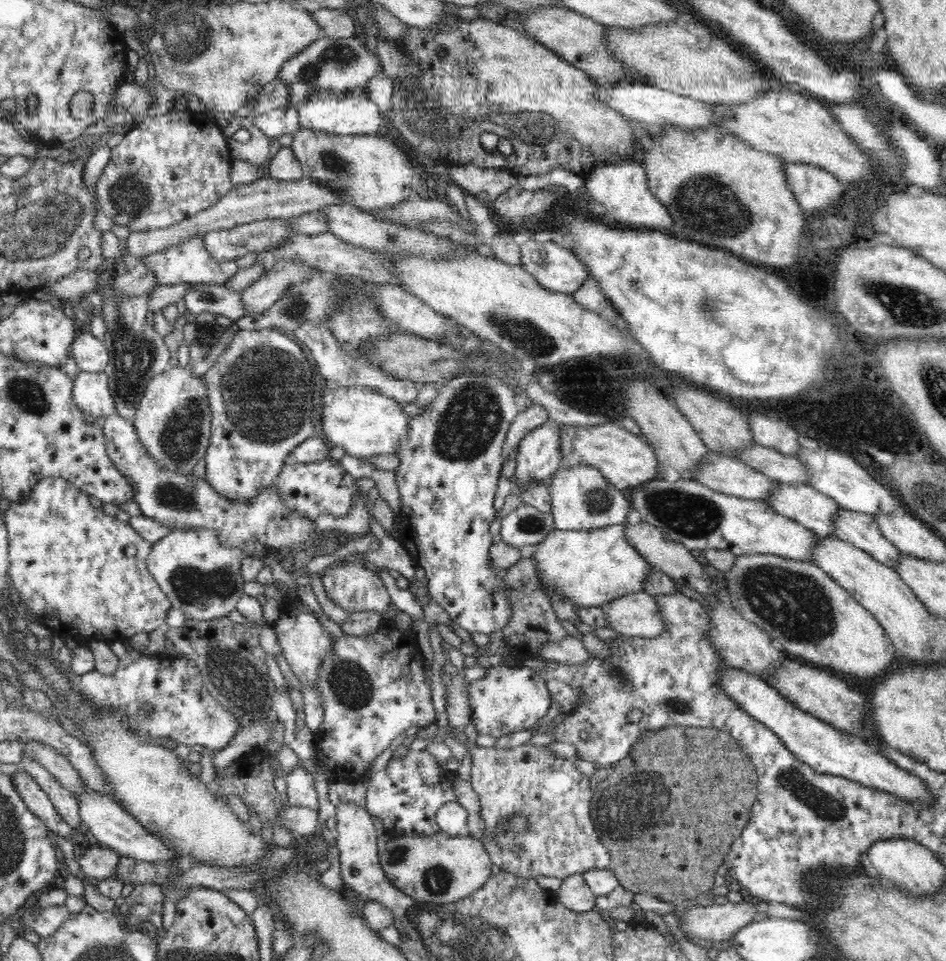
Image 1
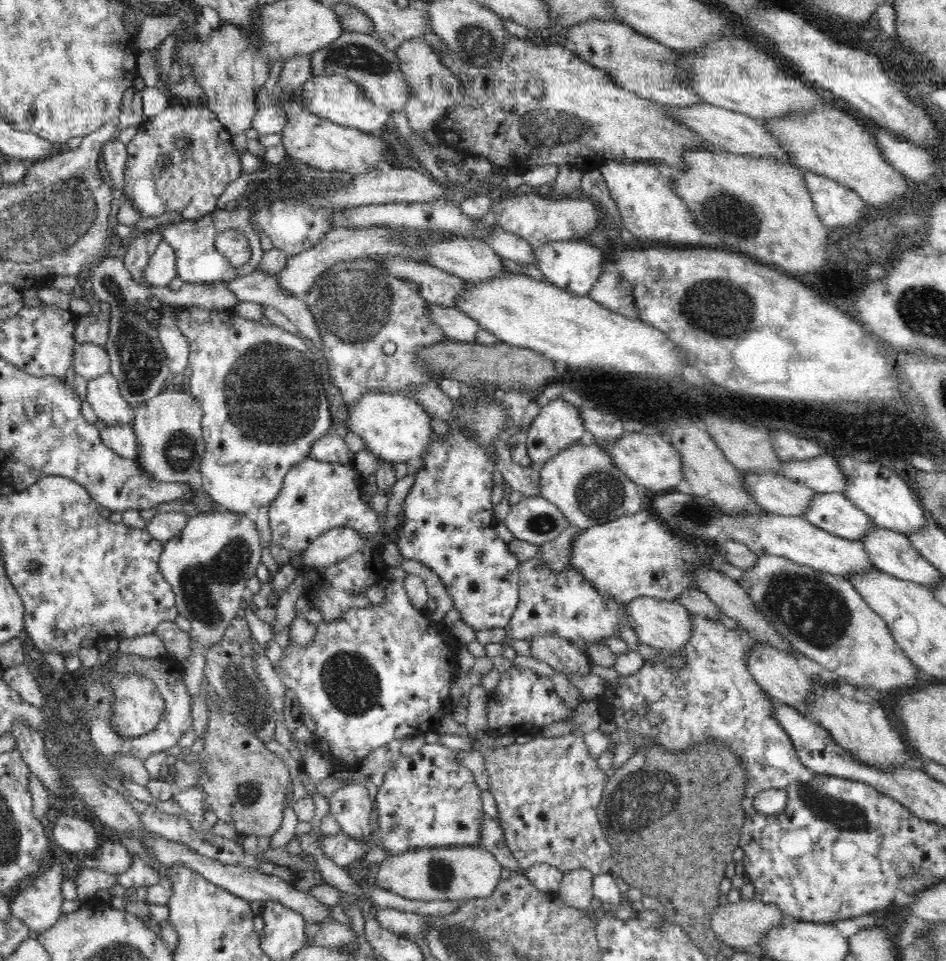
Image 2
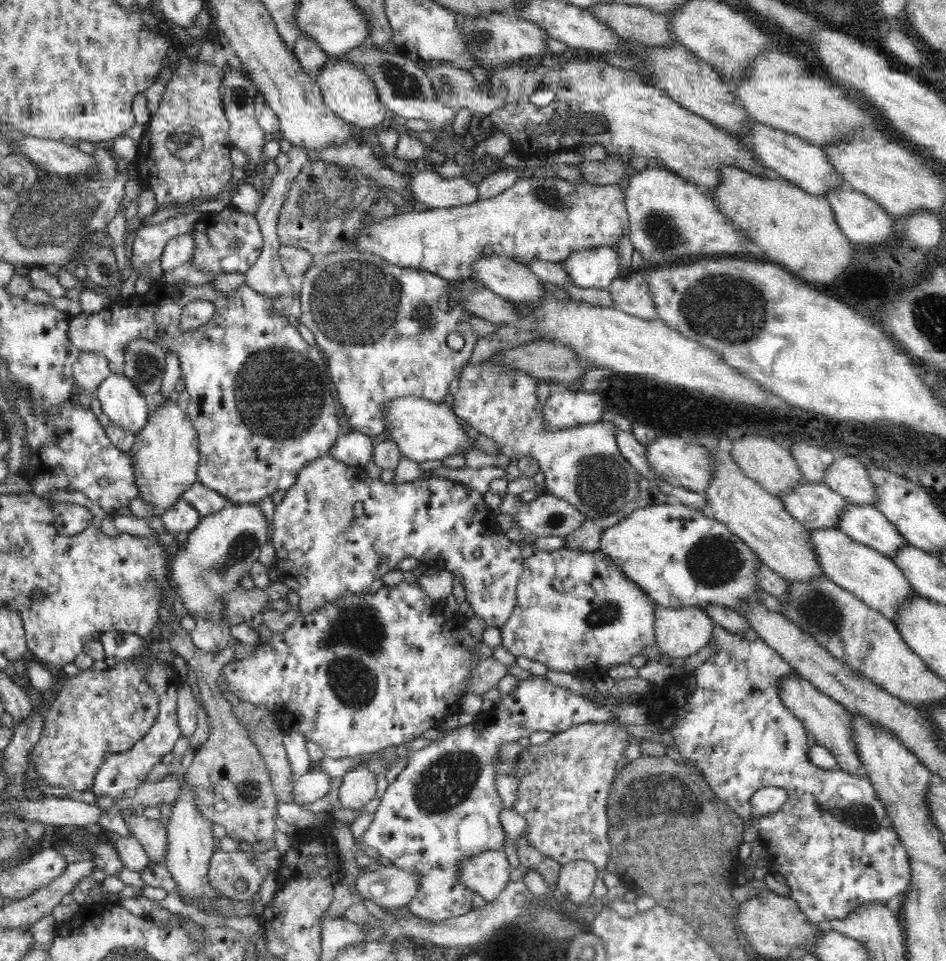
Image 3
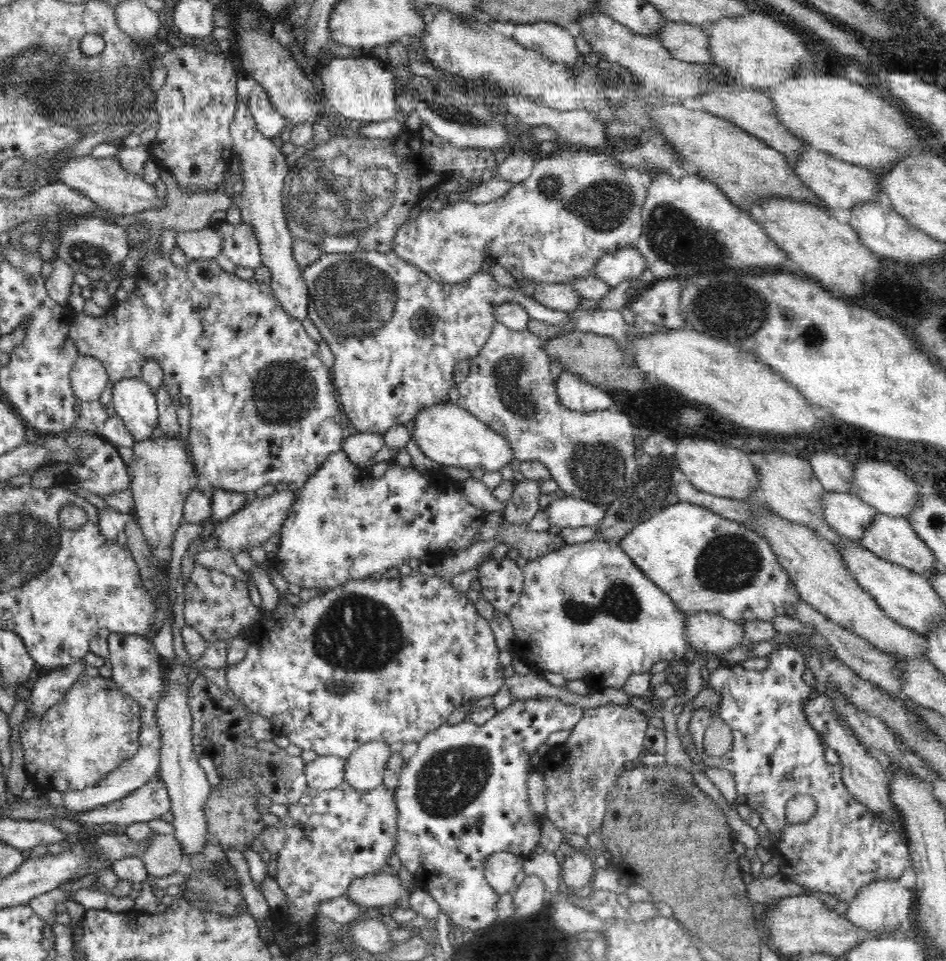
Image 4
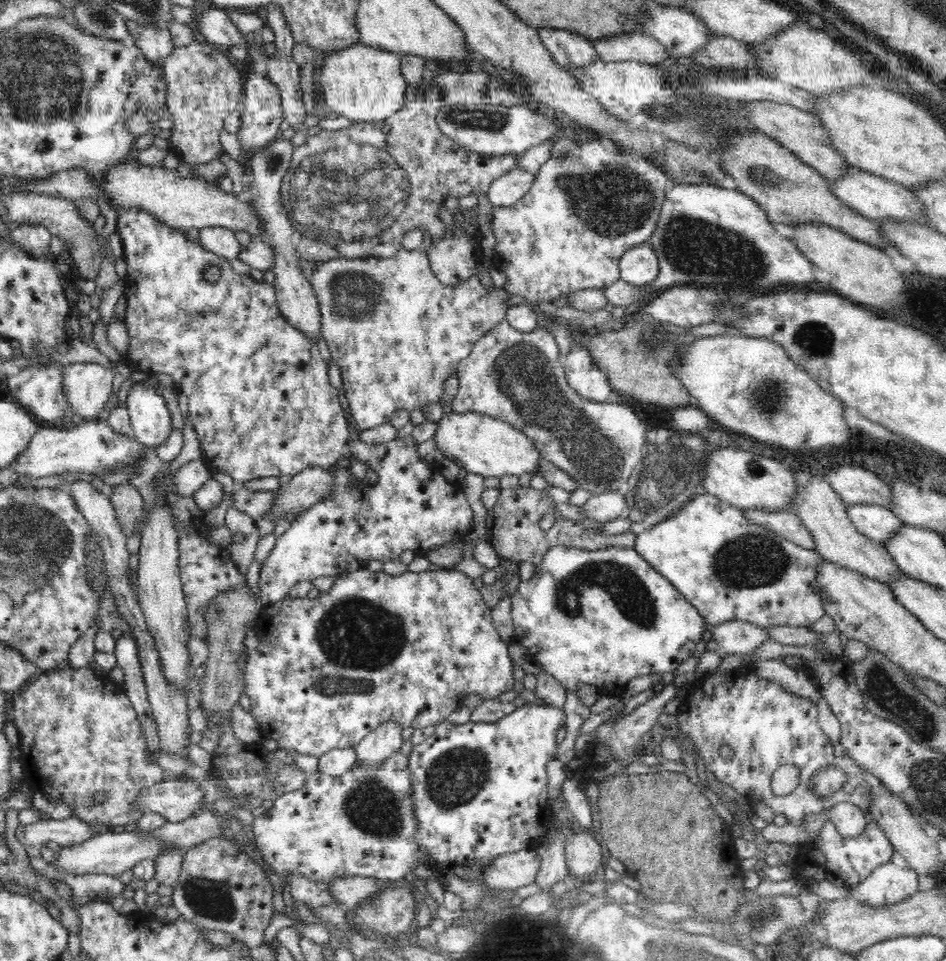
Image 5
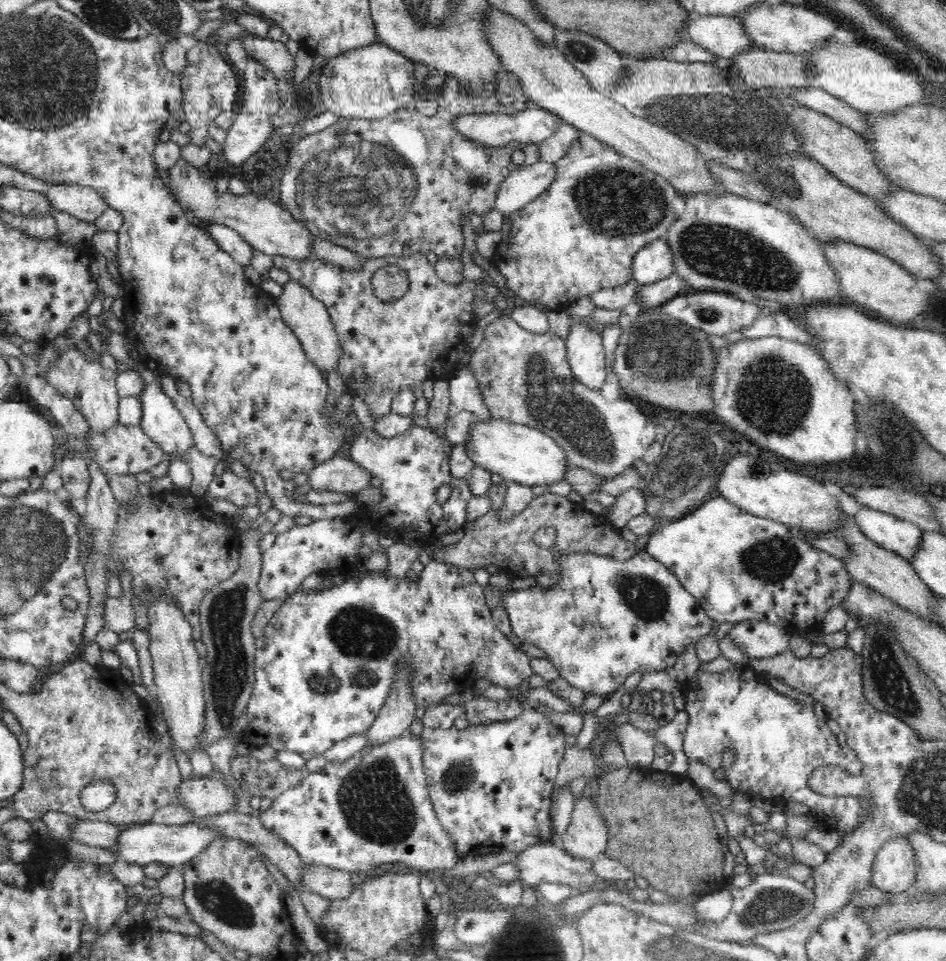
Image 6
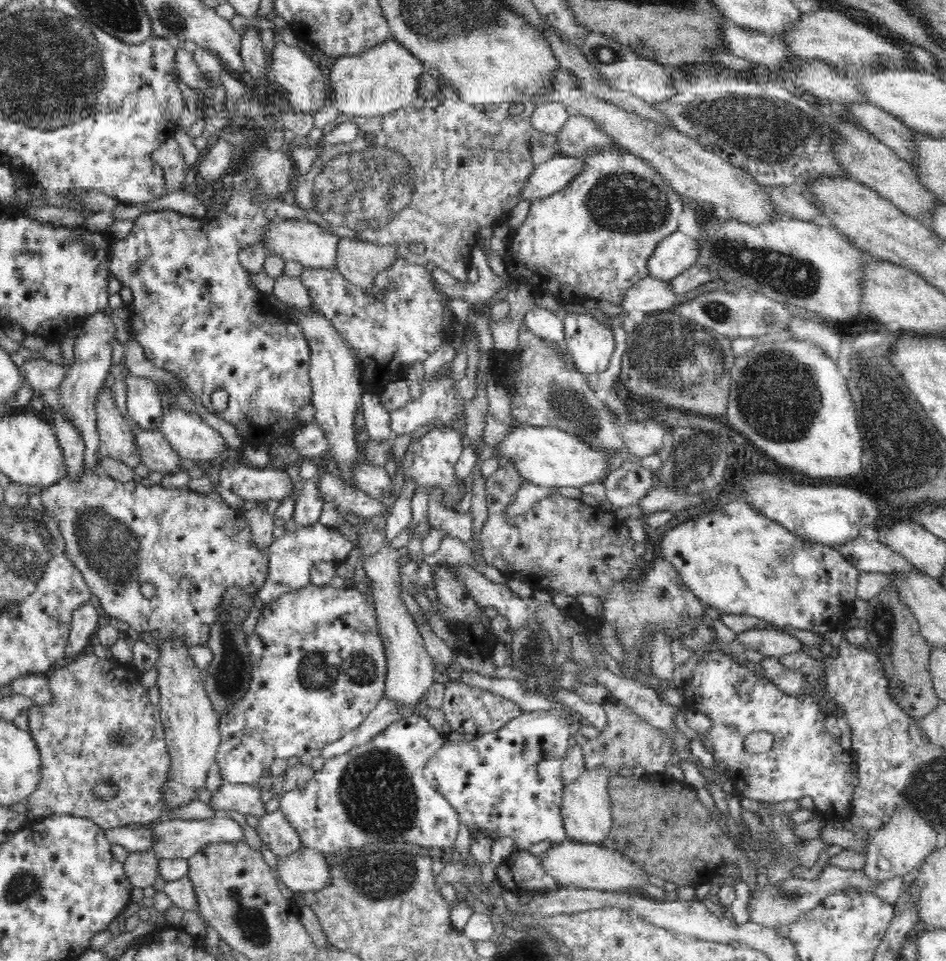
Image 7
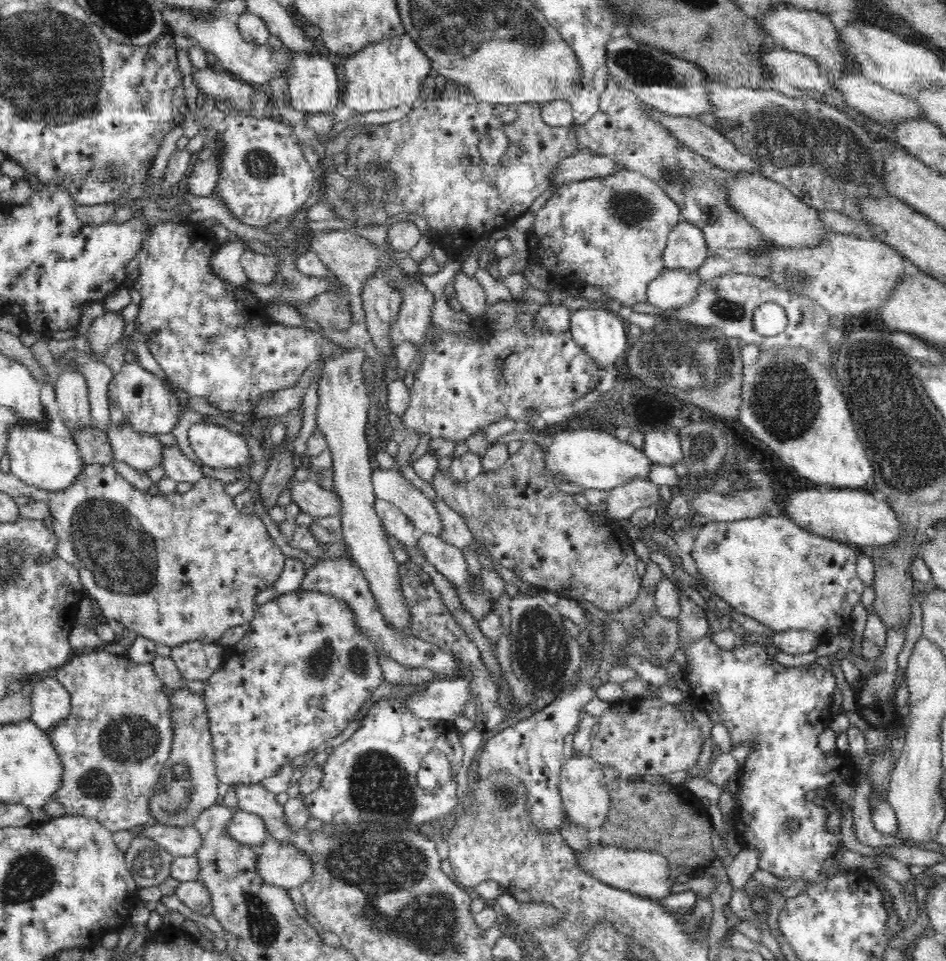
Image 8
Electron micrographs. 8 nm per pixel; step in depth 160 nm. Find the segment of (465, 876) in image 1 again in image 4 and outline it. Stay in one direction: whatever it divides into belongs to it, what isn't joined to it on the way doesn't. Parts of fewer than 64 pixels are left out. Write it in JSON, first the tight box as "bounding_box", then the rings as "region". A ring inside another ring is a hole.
{"bounding_box":[346,852,524,910],"region":[[[496,852],[484,860],[485,880],[498,896],[513,888],[514,879],[523,869],[524,861],[524,858],[509,852]],[[379,871],[378,873],[371,873],[370,875],[354,880],[347,890],[346,895],[359,906],[378,908],[385,906],[388,910],[391,910],[400,900],[409,898],[414,887],[405,886],[398,875],[392,876],[392,874]]]}

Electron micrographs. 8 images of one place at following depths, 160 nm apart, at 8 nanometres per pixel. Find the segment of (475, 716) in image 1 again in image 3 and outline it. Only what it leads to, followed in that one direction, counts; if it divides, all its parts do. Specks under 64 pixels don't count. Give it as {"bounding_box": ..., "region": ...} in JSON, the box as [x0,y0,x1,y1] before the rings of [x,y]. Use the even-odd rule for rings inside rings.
{"bounding_box":[354,675,612,920],"region":[[[532,675],[530,678],[518,680],[516,688],[508,694],[502,694],[500,701],[490,710],[482,711],[480,717],[467,725],[459,725],[456,729],[442,737],[440,742],[432,742],[429,746],[411,752],[408,764],[398,774],[392,784],[387,785],[382,803],[375,812],[375,818],[364,831],[361,838],[354,843],[361,853],[369,846],[378,850],[380,856],[388,858],[396,867],[408,871],[418,871],[422,875],[418,894],[407,905],[410,913],[430,920],[446,920],[452,916],[460,916],[472,910],[470,900],[474,891],[461,884],[456,885],[457,864],[488,850],[501,850],[504,846],[504,830],[498,816],[504,807],[498,791],[496,791],[496,772],[498,763],[498,747],[503,742],[515,742],[519,738],[529,738],[534,732],[560,733],[577,724],[599,723],[612,718],[612,711],[592,703],[583,695],[578,695],[549,681],[545,676]]]}

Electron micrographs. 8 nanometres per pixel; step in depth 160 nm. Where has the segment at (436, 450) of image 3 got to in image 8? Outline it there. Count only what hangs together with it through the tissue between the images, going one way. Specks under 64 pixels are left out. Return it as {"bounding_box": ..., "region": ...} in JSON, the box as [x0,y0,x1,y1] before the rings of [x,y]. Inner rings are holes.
{"bounding_box":[543,428,654,490],"region":[[[590,428],[562,429],[551,434],[551,444],[543,446],[546,451],[548,472],[574,482],[584,488],[607,490],[620,488],[634,482],[636,478],[649,480],[654,463],[643,449],[634,448],[628,441],[616,439],[605,431]]]}

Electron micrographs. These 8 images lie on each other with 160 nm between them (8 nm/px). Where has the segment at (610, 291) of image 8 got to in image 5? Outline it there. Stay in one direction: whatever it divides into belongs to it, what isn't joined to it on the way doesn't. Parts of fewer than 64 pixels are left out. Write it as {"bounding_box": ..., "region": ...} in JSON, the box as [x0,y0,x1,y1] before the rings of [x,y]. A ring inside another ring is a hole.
{"bounding_box":[492,135,671,304],"region":[[[562,135],[553,139],[550,158],[539,167],[534,174],[534,182],[530,190],[516,200],[512,206],[492,206],[492,232],[496,237],[497,245],[495,247],[496,256],[494,264],[498,269],[502,269],[508,277],[506,291],[510,296],[517,295],[524,297],[529,304],[536,302],[547,302],[560,299],[572,292],[588,289],[604,289],[610,284],[621,280],[619,274],[620,257],[627,252],[629,248],[636,245],[646,244],[655,231],[656,222],[658,222],[661,207],[666,199],[666,192],[671,183],[668,174],[648,159],[644,157],[632,156],[632,153],[620,152],[615,146],[610,146],[603,140],[594,139],[593,141],[580,141],[577,137],[567,138]]]}

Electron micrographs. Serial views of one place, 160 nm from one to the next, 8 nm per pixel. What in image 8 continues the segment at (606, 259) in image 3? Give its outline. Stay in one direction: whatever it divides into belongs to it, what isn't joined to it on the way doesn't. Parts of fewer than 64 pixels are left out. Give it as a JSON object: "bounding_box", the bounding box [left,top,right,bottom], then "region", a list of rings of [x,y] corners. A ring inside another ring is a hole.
{"bounding_box":[664,220,709,270],"region":[[[680,220],[667,240],[664,261],[667,270],[698,270],[709,257],[706,235],[698,225]]]}

